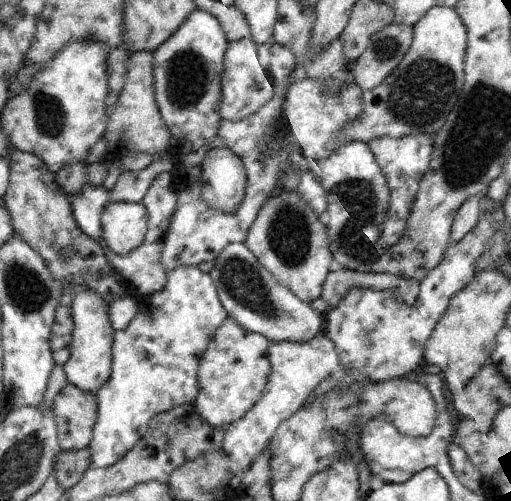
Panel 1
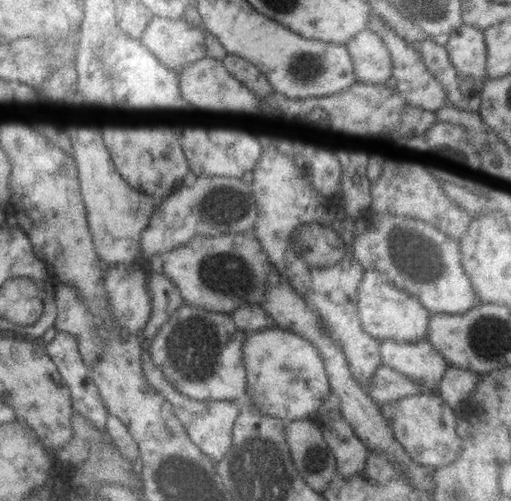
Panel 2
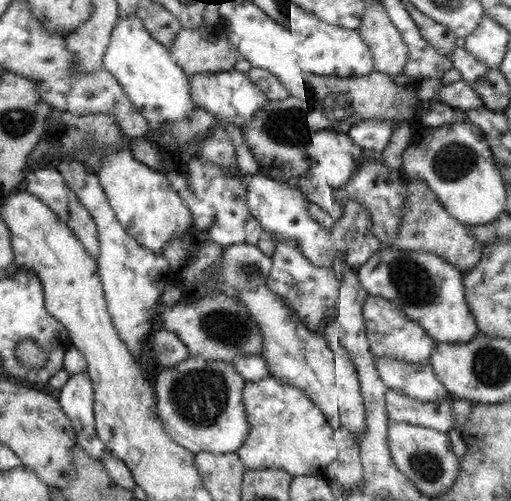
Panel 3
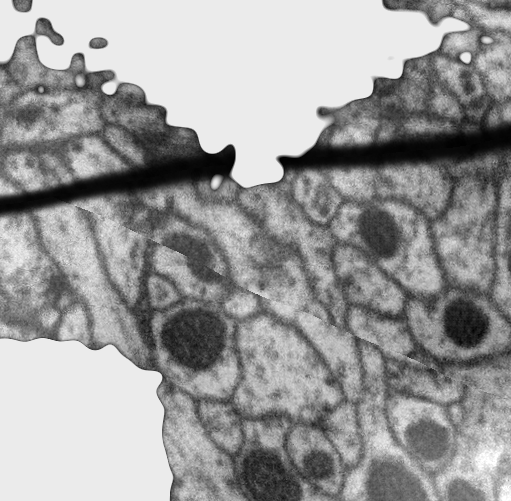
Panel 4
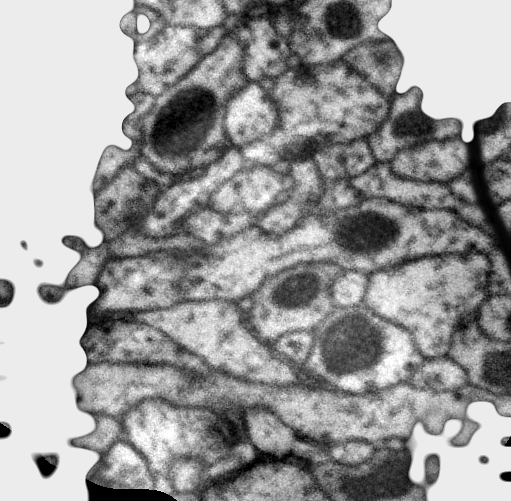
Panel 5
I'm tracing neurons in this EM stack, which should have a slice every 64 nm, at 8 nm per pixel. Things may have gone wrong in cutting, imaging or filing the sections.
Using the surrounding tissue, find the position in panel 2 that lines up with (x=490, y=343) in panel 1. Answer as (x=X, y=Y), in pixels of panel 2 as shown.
(x=8, y=403)

